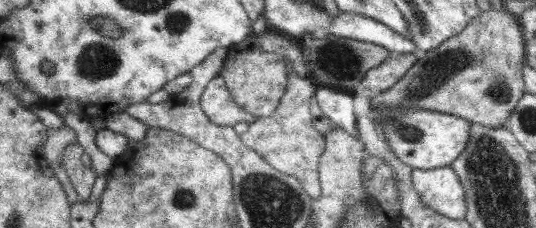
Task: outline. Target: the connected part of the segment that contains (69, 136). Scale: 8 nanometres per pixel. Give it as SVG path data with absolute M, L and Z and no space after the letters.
M63 124L61 128L49 128L47 130L47 140L45 144L46 159L55 177L65 189L70 204L84 202L84 198L80 197L71 185L61 162L62 153L65 152L65 148L71 146L71 144L75 144L75 142L77 142L76 133L72 128L65 126L65 124Z

